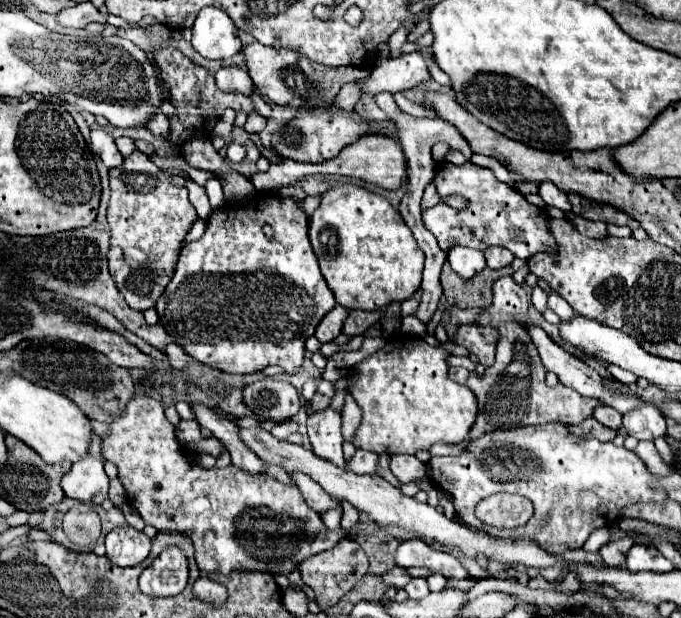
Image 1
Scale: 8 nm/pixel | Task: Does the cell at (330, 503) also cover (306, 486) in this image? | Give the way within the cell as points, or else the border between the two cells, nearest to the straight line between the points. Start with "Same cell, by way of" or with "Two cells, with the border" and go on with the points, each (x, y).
Same cell, by way of (318, 496)

